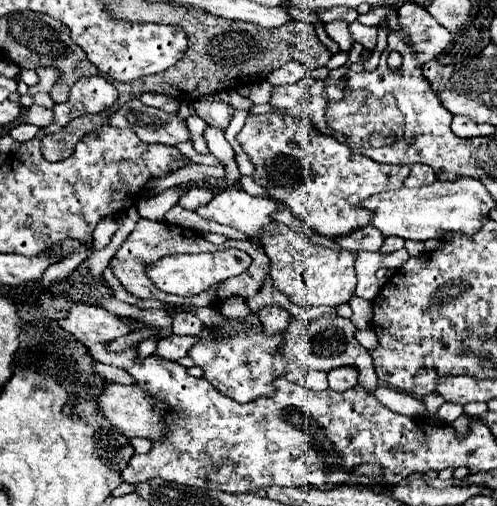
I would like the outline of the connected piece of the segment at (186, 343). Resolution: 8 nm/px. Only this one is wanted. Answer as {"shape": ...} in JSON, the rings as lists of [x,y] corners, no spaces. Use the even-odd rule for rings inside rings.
{"shape":[[[170,336],[170,338],[162,338],[158,344],[156,354],[168,360],[180,360],[188,354],[188,350],[200,340],[198,338],[188,338],[188,336]]]}

